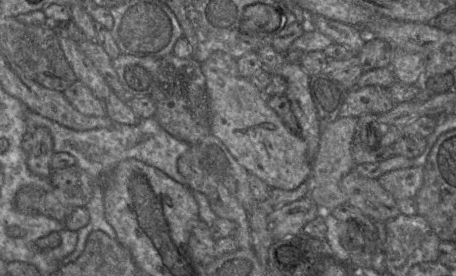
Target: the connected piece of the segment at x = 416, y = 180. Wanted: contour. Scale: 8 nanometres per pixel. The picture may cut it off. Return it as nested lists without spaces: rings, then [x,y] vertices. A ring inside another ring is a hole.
[[[414,166],[393,170],[383,174],[377,180],[396,200],[415,198],[423,185],[424,168]]]

